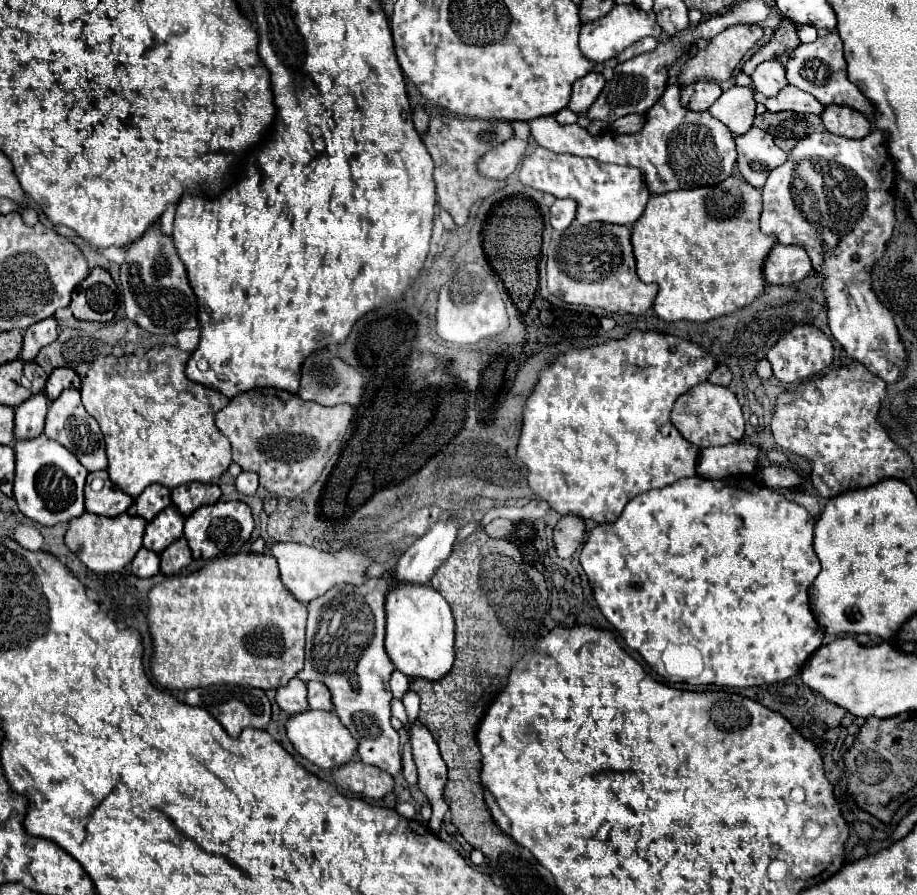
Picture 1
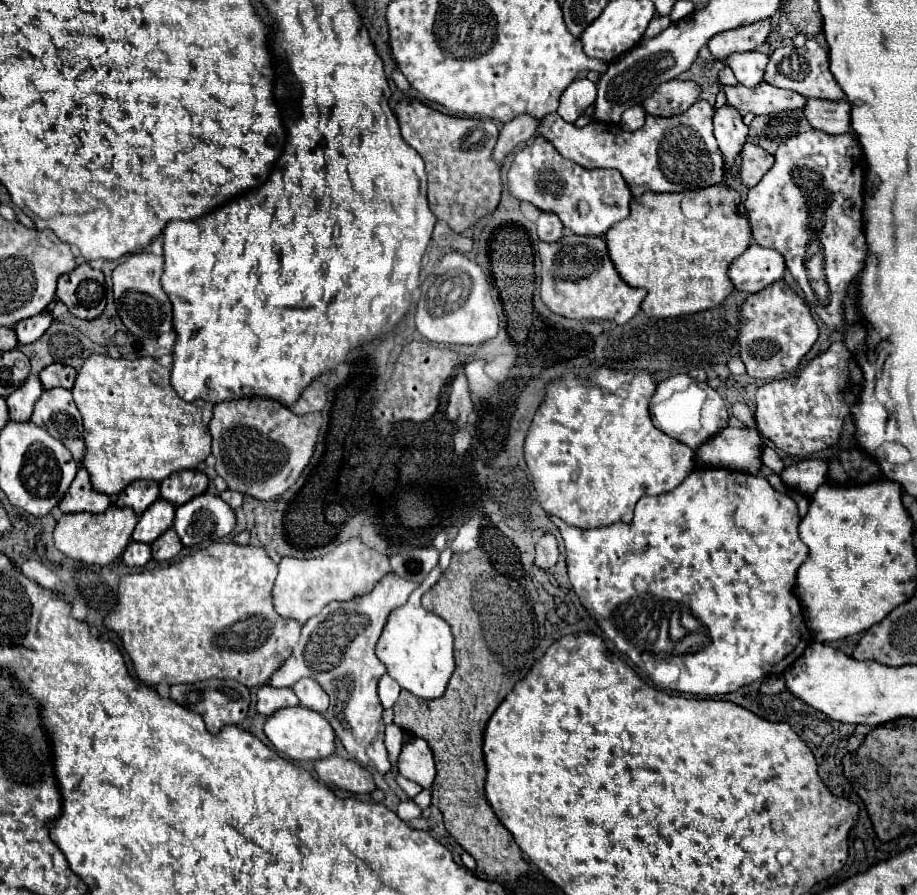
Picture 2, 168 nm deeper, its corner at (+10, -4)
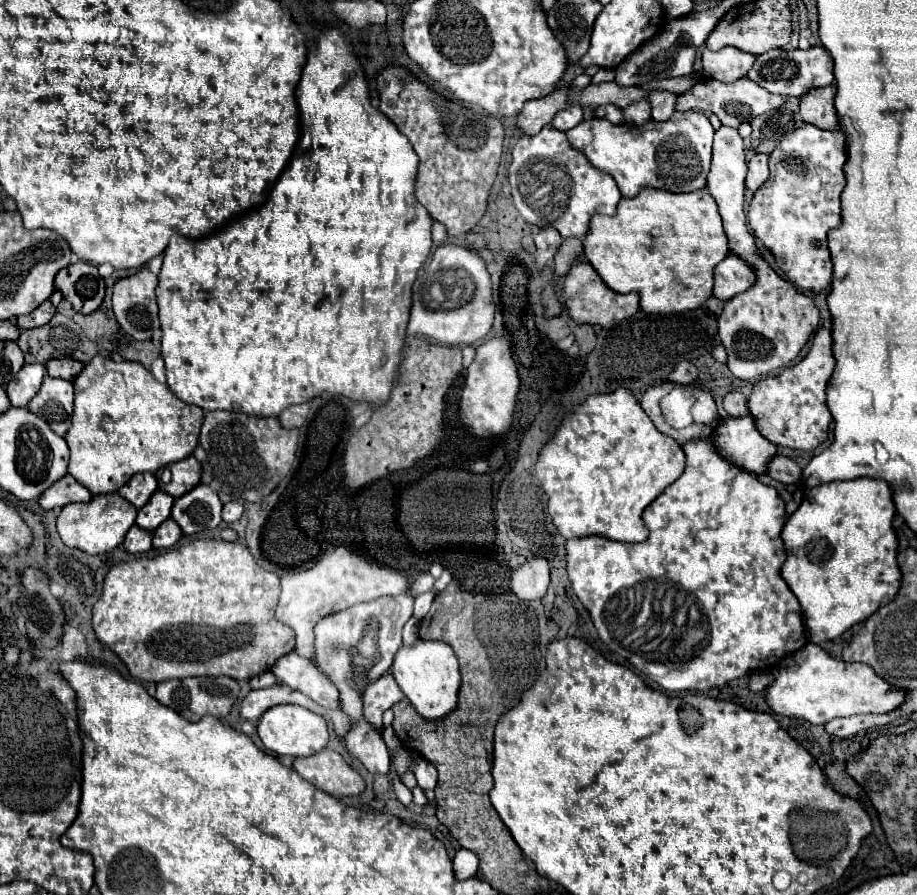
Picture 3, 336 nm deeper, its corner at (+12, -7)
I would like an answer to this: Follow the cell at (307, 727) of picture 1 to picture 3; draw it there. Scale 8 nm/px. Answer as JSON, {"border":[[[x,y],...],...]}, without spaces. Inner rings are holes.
{"border":[[[275,705],[263,713],[257,725],[259,739],[263,745],[273,751],[275,755],[293,755],[293,757],[309,757],[313,753],[319,753],[321,749],[327,747],[329,733],[327,733],[327,723],[321,715],[311,713],[305,707],[299,705]]]}

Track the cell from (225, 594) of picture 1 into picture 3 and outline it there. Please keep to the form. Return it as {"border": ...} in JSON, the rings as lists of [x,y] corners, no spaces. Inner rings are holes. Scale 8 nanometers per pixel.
{"border":[[[197,539],[185,547],[179,549],[171,549],[159,557],[153,559],[135,559],[135,561],[127,561],[127,563],[119,563],[115,567],[109,569],[107,577],[105,577],[105,587],[103,587],[103,597],[95,603],[93,607],[93,629],[95,635],[101,643],[109,645],[119,657],[121,661],[127,665],[129,673],[135,679],[145,679],[147,683],[159,683],[159,681],[167,681],[167,679],[187,679],[187,677],[221,677],[227,675],[231,679],[245,679],[249,681],[255,675],[261,675],[269,669],[273,669],[273,665],[277,663],[277,659],[281,659],[285,653],[291,653],[295,649],[295,633],[293,629],[289,629],[287,625],[279,623],[273,615],[275,605],[279,599],[279,575],[271,573],[267,569],[263,569],[255,557],[249,553],[249,549],[241,543],[227,543],[221,539]]]}

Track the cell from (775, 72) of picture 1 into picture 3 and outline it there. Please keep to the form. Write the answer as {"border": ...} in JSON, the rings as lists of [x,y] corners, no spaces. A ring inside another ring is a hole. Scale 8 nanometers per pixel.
{"border":[[[725,47],[721,51],[703,51],[703,75],[709,79],[717,79],[723,83],[733,83],[741,77],[747,77],[753,67],[755,55],[743,53],[735,47]]]}

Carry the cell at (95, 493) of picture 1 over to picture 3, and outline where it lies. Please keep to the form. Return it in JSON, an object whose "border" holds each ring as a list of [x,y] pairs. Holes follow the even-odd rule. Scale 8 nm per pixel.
{"border":[[[67,475],[63,479],[59,479],[55,485],[51,485],[41,497],[39,497],[39,505],[43,509],[63,509],[69,503],[89,503],[93,499],[93,495],[89,493],[89,489],[85,489],[75,477]]]}

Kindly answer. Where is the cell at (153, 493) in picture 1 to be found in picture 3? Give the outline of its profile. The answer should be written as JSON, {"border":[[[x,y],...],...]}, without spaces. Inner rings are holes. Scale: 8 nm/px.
{"border":[[[139,473],[139,475],[133,475],[119,489],[119,495],[127,499],[131,505],[135,505],[137,509],[141,509],[155,491],[157,491],[157,477],[151,473]]]}

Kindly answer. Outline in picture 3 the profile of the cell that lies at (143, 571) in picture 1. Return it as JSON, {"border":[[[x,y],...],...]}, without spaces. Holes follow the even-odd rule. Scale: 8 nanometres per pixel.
{"border":[[[133,525],[129,529],[129,533],[125,535],[123,547],[125,547],[127,553],[147,553],[151,549],[151,533]]]}

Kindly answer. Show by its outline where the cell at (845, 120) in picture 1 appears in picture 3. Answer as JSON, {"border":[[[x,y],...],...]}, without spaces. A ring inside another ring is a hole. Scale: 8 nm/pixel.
{"border":[[[821,87],[803,95],[799,105],[803,121],[821,127],[825,131],[837,131],[839,117],[833,105],[833,97],[835,97],[835,87]]]}

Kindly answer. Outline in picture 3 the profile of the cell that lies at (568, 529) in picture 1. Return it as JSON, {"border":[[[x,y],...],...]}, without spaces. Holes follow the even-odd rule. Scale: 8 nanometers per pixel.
{"border":[[[543,555],[531,557],[511,575],[511,591],[521,601],[543,599],[547,585],[549,585],[549,561],[545,561]]]}

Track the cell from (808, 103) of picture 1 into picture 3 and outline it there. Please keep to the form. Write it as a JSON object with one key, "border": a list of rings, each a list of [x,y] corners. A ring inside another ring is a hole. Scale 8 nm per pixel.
{"border":[[[743,77],[741,81],[735,83],[721,83],[715,79],[701,79],[693,89],[689,89],[687,93],[677,97],[677,111],[689,111],[689,109],[697,109],[697,111],[711,111],[719,117],[719,121],[727,127],[739,127],[743,121],[749,121],[751,117],[769,113],[779,109],[783,103],[787,101],[787,97],[781,95],[773,95],[767,89],[761,89],[757,83],[753,83],[751,79]]]}

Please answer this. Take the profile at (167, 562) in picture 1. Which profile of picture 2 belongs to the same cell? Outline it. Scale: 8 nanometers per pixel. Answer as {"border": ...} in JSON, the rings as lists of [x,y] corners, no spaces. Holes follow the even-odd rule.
{"border":[[[169,528],[167,532],[163,532],[157,540],[151,542],[151,550],[153,550],[153,558],[157,562],[163,562],[163,560],[171,560],[173,556],[179,554],[179,550],[183,548],[177,532],[173,528]]]}

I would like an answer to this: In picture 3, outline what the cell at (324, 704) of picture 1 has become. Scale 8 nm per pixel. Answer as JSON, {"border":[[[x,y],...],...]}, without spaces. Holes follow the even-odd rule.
{"border":[[[295,651],[281,657],[273,667],[273,673],[281,683],[305,693],[321,707],[325,709],[339,707],[337,687],[309,659],[299,657]]]}

